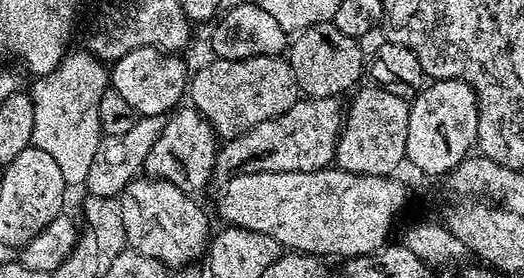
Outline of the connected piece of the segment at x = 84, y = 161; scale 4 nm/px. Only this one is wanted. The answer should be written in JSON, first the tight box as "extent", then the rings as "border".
{"extent":[29,50,109,185],"border":[[[71,50],[52,72],[36,79],[34,83],[29,88],[33,102],[32,145],[53,157],[53,162],[57,162],[61,178],[66,184],[86,185],[89,166],[93,166],[93,154],[97,154],[101,139],[100,104],[102,96],[109,88],[108,65],[95,59],[86,50]]]}

